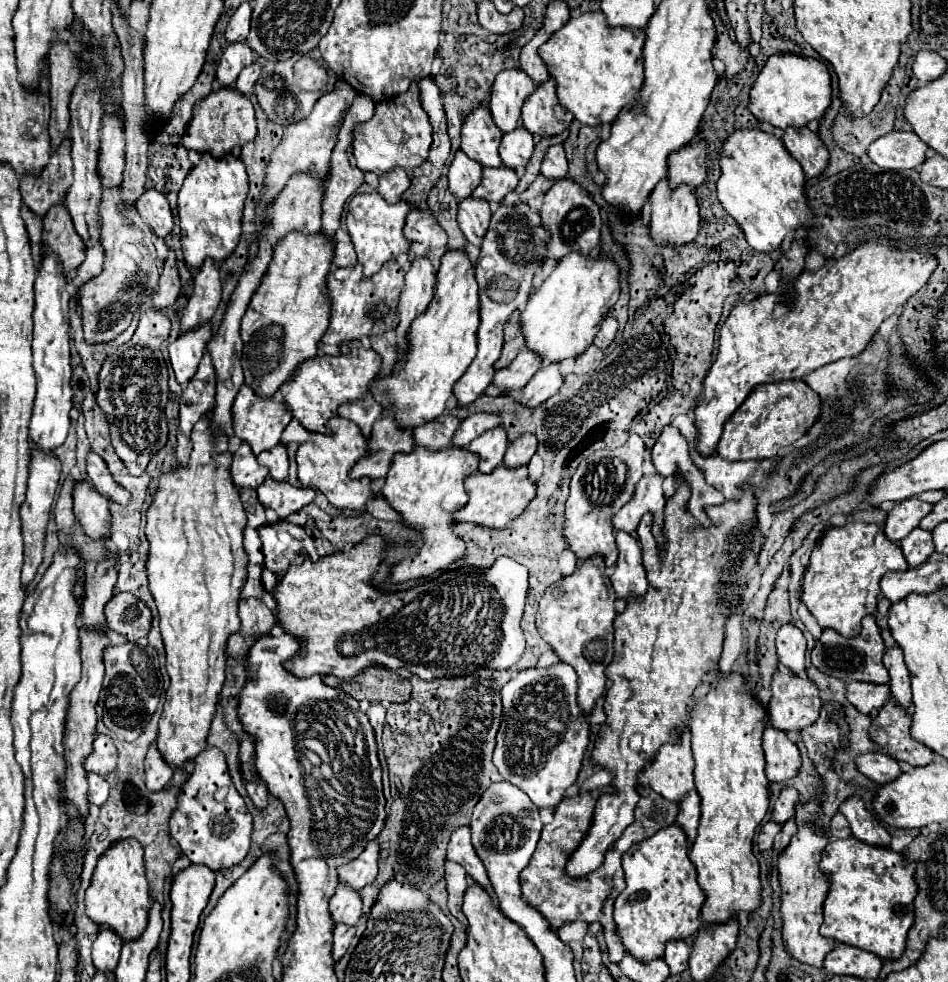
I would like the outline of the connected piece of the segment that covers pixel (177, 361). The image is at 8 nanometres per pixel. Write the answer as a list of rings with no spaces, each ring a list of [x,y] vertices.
[[[207,321],[207,325],[199,325],[199,329],[181,333],[177,341],[169,345],[169,359],[179,383],[187,383],[195,375],[197,365],[211,337],[213,337],[213,329],[211,329],[211,321]]]

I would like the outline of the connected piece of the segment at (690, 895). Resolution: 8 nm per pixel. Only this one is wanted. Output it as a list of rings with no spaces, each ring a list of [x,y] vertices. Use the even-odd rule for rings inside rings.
[[[687,793],[679,803],[677,825],[659,829],[653,837],[633,845],[623,855],[625,889],[615,899],[615,923],[623,937],[625,951],[635,955],[639,961],[651,961],[663,957],[665,943],[671,939],[687,939],[695,929],[701,927],[701,907],[705,893],[697,883],[697,873],[689,861],[689,845],[697,835],[701,809],[699,793]],[[685,831],[685,833],[683,833]],[[689,839],[689,843],[687,843]]]

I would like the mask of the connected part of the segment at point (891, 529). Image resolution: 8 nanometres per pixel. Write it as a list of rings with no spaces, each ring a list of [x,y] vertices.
[[[907,499],[907,501],[901,501],[897,503],[889,515],[887,515],[887,523],[885,523],[885,535],[899,543],[903,537],[907,537],[907,533],[911,533],[919,521],[931,511],[931,503],[925,503],[921,499]]]

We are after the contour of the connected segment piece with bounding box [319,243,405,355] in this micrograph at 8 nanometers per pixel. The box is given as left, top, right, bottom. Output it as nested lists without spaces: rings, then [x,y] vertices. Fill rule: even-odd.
[[[335,243],[333,263],[339,269],[333,269],[327,277],[327,287],[331,293],[331,323],[327,333],[319,341],[319,351],[327,355],[339,355],[341,343],[355,341],[361,337],[385,335],[387,331],[397,327],[397,303],[403,291],[403,275],[405,271],[397,261],[389,261],[381,267],[373,277],[365,277],[361,273],[361,265],[357,263],[357,253],[353,243]],[[357,263],[357,265],[355,265]],[[351,265],[351,267],[349,267]]]

